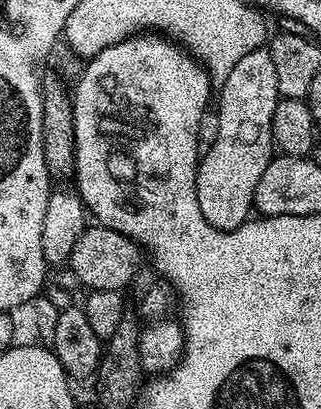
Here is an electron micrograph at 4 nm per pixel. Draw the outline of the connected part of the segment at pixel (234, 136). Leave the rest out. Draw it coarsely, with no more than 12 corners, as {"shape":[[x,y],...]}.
{"shape":[[271,51],[219,85],[216,137],[196,165],[206,222],[253,215],[282,97]]}

